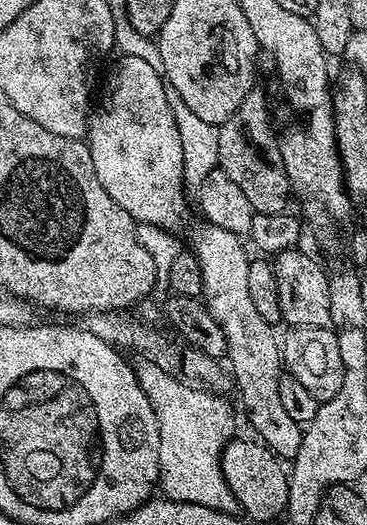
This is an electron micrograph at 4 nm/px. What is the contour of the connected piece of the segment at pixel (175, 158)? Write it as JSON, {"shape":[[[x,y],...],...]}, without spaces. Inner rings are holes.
{"shape":[[[126,55],[111,69],[106,84],[103,87],[101,84],[100,94],[93,104],[84,136],[92,153],[96,177],[100,177],[100,185],[104,185],[108,197],[112,197],[112,201],[116,201],[116,205],[120,205],[120,209],[127,211],[138,223],[156,225],[160,229],[175,233],[182,233],[187,226],[189,250],[200,263],[200,273],[204,275],[200,298],[206,304],[208,313],[216,317],[216,325],[224,329],[228,371],[232,376],[233,386],[234,383],[238,386],[246,419],[254,426],[253,434],[265,443],[269,451],[273,451],[283,461],[292,461],[300,449],[304,427],[288,417],[288,412],[280,402],[280,381],[284,374],[282,349],[280,339],[274,336],[275,328],[268,321],[264,321],[260,313],[256,313],[252,297],[248,293],[248,265],[251,256],[246,255],[242,248],[243,240],[228,233],[228,229],[220,229],[205,221],[190,223],[190,207],[186,204],[188,184],[184,173],[184,149],[180,149],[180,129],[176,129],[176,117],[172,117],[172,109],[168,105],[163,76],[159,68],[151,63],[142,55]]]}

